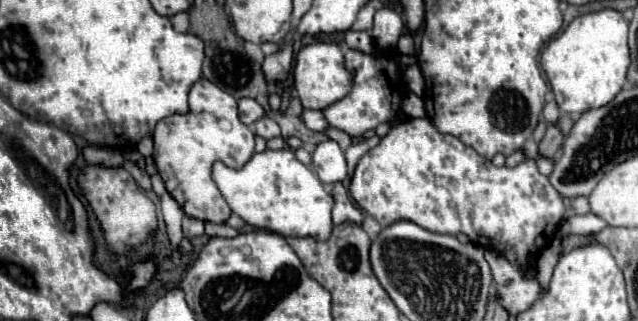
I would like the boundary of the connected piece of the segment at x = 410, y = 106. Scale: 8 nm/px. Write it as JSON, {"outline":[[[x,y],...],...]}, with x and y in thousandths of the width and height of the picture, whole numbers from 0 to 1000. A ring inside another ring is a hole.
{"outline":[[[641,296],[641,308],[635,308],[632,352],[641,358],[641,364],[663,364],[663,358],[666,358],[663,315],[660,315],[657,302],[650,302],[650,296]]]}

